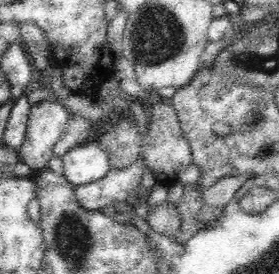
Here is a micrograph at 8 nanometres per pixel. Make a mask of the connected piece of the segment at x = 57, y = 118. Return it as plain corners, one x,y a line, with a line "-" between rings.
57,101
32,106
25,140
17,149
20,161
33,171
46,167
52,158
54,144
64,133
70,115
65,105

